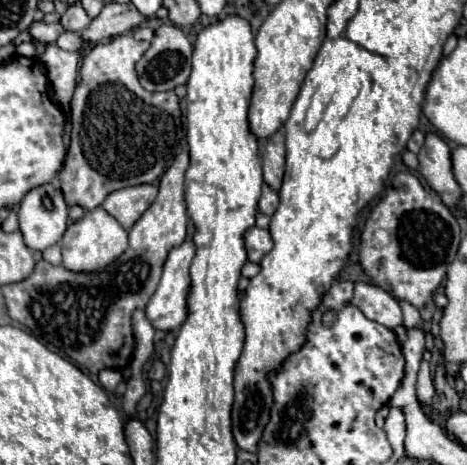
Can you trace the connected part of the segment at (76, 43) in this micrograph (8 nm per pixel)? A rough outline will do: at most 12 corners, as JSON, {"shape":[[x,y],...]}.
{"shape":[[61,33],[57,45],[65,51],[77,51],[83,43],[77,33]]}

